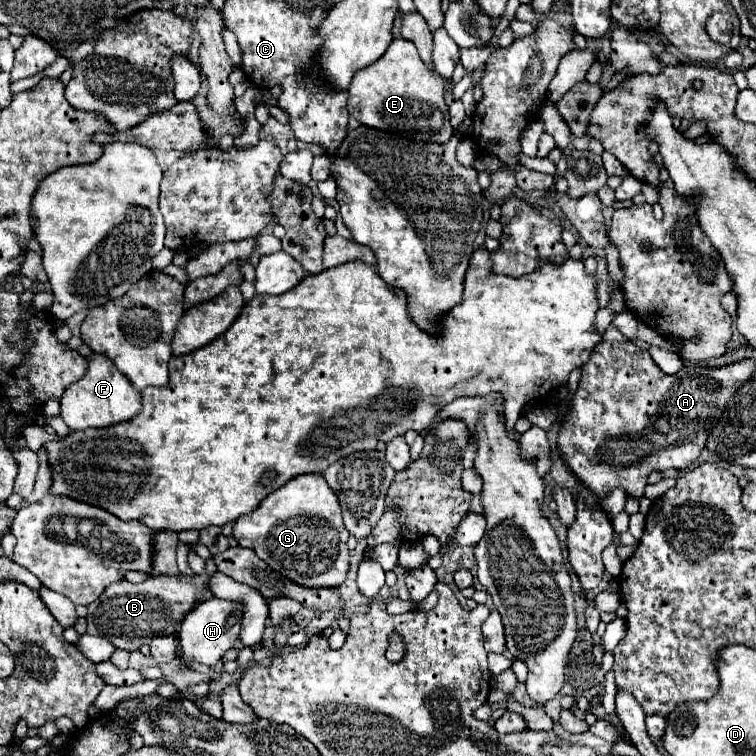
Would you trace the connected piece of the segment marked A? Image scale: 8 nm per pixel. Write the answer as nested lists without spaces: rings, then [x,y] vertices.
[[[599,342],[589,362],[583,366],[579,386],[557,436],[557,452],[571,474],[601,502],[611,490],[623,488],[629,498],[641,498],[647,486],[647,476],[657,470],[689,468],[705,448],[705,438],[717,424],[717,416],[725,412],[725,404],[745,380],[755,378],[755,360],[745,358],[727,366],[685,366],[677,374],[665,374],[637,344]]]

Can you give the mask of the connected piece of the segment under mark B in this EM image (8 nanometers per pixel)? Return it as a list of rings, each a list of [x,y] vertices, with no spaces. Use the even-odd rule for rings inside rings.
[[[207,560],[207,572],[201,576],[149,576],[141,584],[133,584],[127,580],[119,580],[105,588],[105,592],[87,606],[87,634],[103,636],[111,640],[115,648],[137,650],[155,636],[173,634],[175,624],[185,618],[185,614],[195,606],[197,600],[203,598],[207,590],[207,578],[215,572],[215,560]]]

